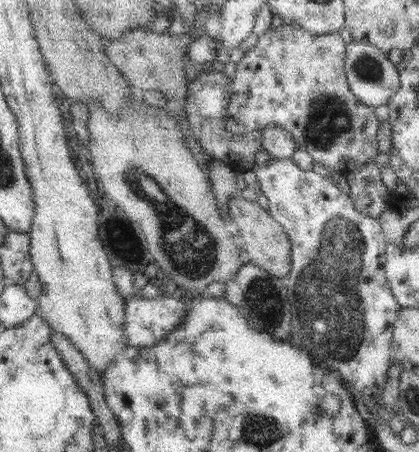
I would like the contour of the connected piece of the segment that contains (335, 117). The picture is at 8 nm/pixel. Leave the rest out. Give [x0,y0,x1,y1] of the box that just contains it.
[222,23,380,176]

